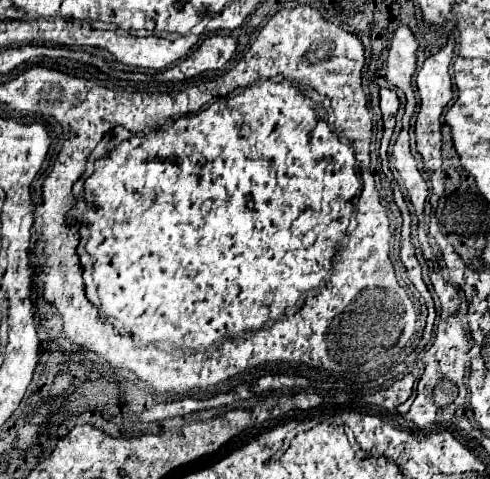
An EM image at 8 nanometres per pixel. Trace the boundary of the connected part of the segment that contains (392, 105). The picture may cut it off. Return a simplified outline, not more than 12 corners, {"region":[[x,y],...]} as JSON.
{"region":[[381,88],[383,118],[399,110],[399,98],[393,90]]}

